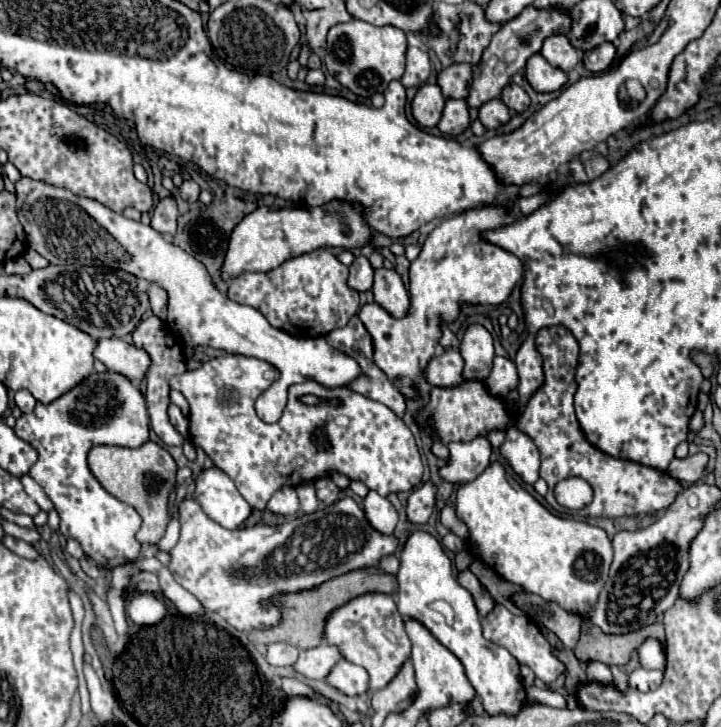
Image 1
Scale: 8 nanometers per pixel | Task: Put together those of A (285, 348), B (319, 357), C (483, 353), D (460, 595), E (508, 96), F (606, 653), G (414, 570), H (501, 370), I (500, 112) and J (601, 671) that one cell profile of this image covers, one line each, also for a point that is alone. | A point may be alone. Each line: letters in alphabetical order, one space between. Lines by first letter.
A B
C
D G
E
F
H
I
J

